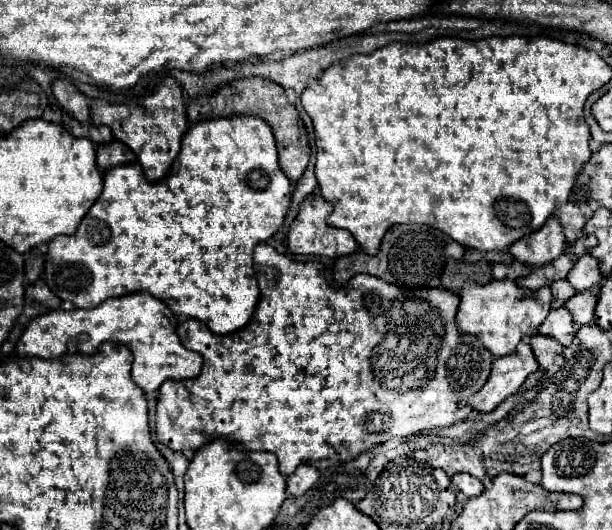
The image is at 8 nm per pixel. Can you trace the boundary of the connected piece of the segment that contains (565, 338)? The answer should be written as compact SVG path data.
M560 307L560 309L552 309L548 313L548 317L544 319L544 323L540 325L540 333L542 335L552 335L552 337L560 337L560 343L562 345L570 345L574 335L576 335L576 329L574 329L574 321L572 321L572 315L566 307Z

